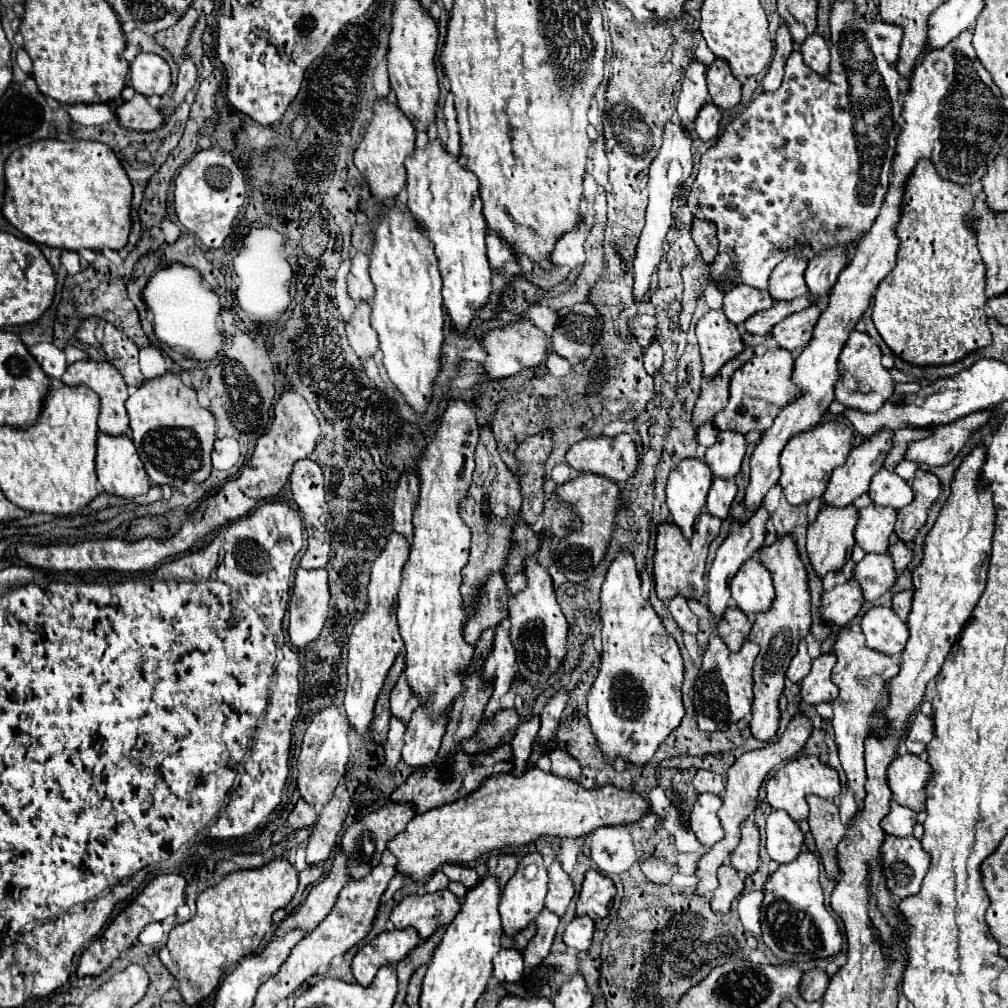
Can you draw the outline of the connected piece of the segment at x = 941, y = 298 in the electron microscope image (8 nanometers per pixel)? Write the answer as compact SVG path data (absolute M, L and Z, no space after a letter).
M929 160L919 162L905 184L905 196L901 206L901 222L897 224L897 236L901 240L897 252L897 264L885 278L873 296L873 324L879 330L885 344L895 356L913 366L945 366L955 364L965 354L981 350L993 342L987 314L985 314L985 264L977 250L975 232L967 226L967 214L973 208L973 194L939 178Z

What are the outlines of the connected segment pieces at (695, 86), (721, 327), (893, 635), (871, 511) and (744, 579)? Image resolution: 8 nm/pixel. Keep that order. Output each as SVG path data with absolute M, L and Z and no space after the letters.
M693 58L693 62L685 70L683 88L681 88L679 102L677 102L677 114L685 128L689 130L693 128L693 120L697 118L697 112L705 102L709 102L705 66L697 58Z
M709 310L697 322L697 340L703 358L703 376L713 378L719 368L743 352L745 344L735 324L731 324L723 310Z
M873 606L861 620L861 630L867 636L867 646L887 656L899 658L905 650L909 630L907 624L887 606Z
M869 504L857 512L859 520L855 526L855 542L865 552L885 554L889 546L889 536L895 526L897 512L889 506Z
M747 560L733 576L729 588L733 600L747 616L767 610L775 596L771 574L759 560Z

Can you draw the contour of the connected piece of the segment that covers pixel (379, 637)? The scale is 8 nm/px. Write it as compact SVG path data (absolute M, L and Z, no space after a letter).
M391 532L387 546L371 564L371 580L367 586L369 606L367 606L363 618L353 626L353 632L349 636L349 644L347 644L347 648L349 648L349 664L347 664L349 682L345 688L343 704L345 704L347 716L353 724L353 728L361 736L367 736L371 720L373 720L373 706L381 692L385 676L387 676L389 668L393 666L397 654L405 648L401 634L399 634L399 626L397 626L397 590L401 586L401 572L409 558L409 548L411 548L411 544L401 534Z

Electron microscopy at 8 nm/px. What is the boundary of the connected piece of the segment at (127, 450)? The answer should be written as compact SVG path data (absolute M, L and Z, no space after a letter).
M99 432L97 436L97 456L95 456L95 468L97 468L97 480L103 486L105 492L111 494L119 494L119 496L127 496L127 498L135 498L135 496L143 496L147 494L151 482L149 476L145 474L143 462L139 460L139 454L131 442L131 438L127 434L103 434Z

